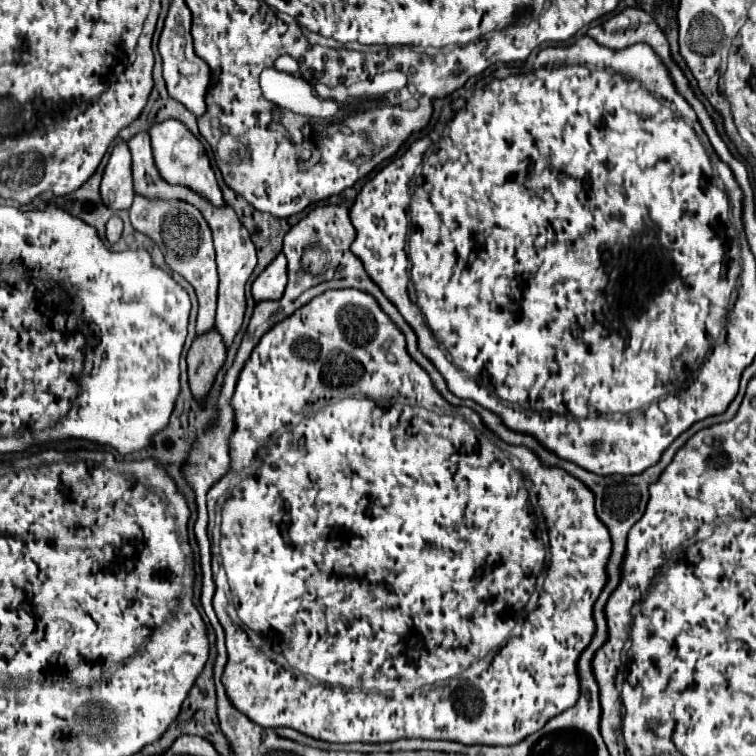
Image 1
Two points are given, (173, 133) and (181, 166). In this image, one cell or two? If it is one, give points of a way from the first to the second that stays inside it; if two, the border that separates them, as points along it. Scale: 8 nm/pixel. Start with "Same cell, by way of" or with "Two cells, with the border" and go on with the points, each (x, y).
Same cell, by way of (165, 164)

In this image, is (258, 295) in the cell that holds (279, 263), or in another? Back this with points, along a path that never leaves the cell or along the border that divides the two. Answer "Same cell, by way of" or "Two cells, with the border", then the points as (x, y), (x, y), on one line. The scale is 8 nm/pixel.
Same cell, by way of (264, 291)

